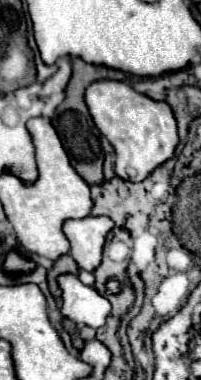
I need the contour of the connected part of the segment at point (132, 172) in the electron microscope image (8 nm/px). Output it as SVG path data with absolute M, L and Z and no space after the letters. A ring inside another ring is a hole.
M94 81L86 89L86 105L98 131L112 143L116 153L114 171L124 181L144 181L158 165L174 155L178 145L176 119L168 103L154 101L122 81Z

